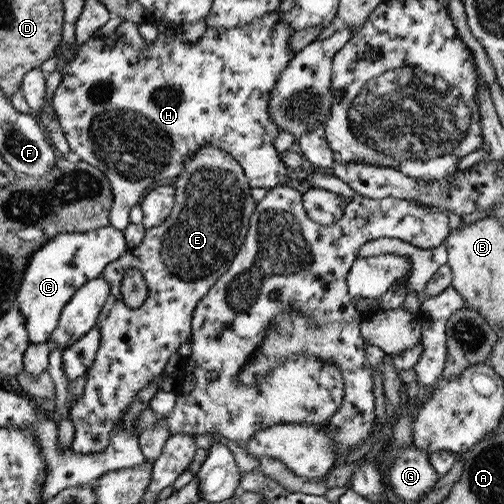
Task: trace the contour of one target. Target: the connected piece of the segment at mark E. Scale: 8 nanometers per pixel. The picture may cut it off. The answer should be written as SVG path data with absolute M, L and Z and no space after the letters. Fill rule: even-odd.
M217 146L199 148L185 163L183 172L172 184L174 188L173 208L166 220L143 233L139 243L128 247L127 251L112 264L105 265L100 276L109 286L109 295L101 305L97 315L95 328L99 330L99 345L91 365L86 370L87 379L79 399L68 410L69 419L73 423L73 440L69 447L72 452L88 454L98 452L107 445L109 431L121 419L123 411L129 409L133 395L143 389L151 379L163 371L167 358L177 352L181 343L191 342L191 317L197 302L217 281L230 261L239 251L248 229L248 218L255 210L255 201L249 195L249 185L238 162ZM125 269L139 269L141 277L147 285L147 296L137 308L129 308L123 304L119 294L119 283Z

